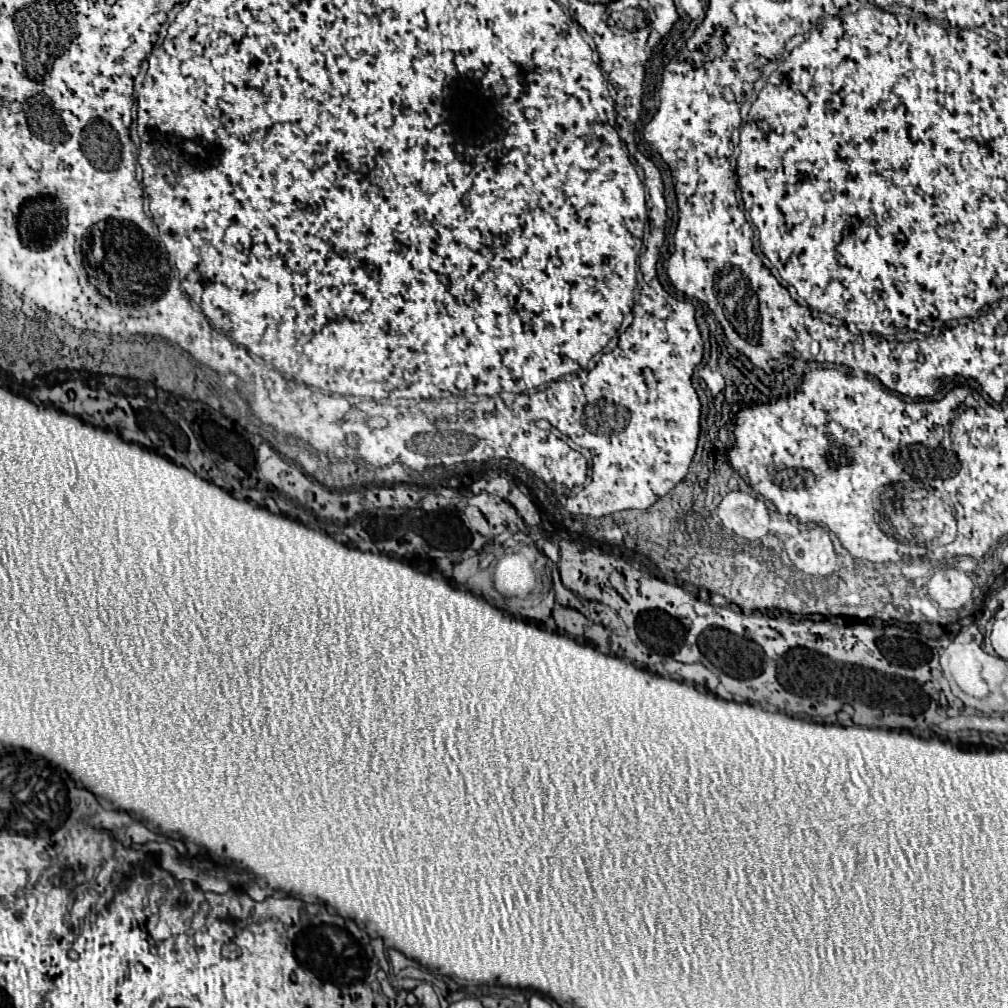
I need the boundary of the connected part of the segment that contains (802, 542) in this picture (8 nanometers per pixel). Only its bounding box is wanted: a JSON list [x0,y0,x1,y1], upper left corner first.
[786,526,838,576]

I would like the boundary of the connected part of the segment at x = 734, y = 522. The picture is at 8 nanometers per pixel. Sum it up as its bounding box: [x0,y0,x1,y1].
[718,490,770,540]

